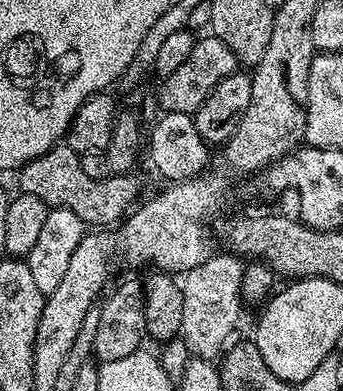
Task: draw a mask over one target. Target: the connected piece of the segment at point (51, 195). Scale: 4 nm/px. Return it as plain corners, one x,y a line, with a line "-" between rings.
67,143
56,144
46,150
46,154
34,158
19,169
19,191
26,196
42,198
49,209
74,210
85,226
112,226
123,221
137,203
135,175
111,174
105,180
94,181
83,170
81,157
81,153
69,148

